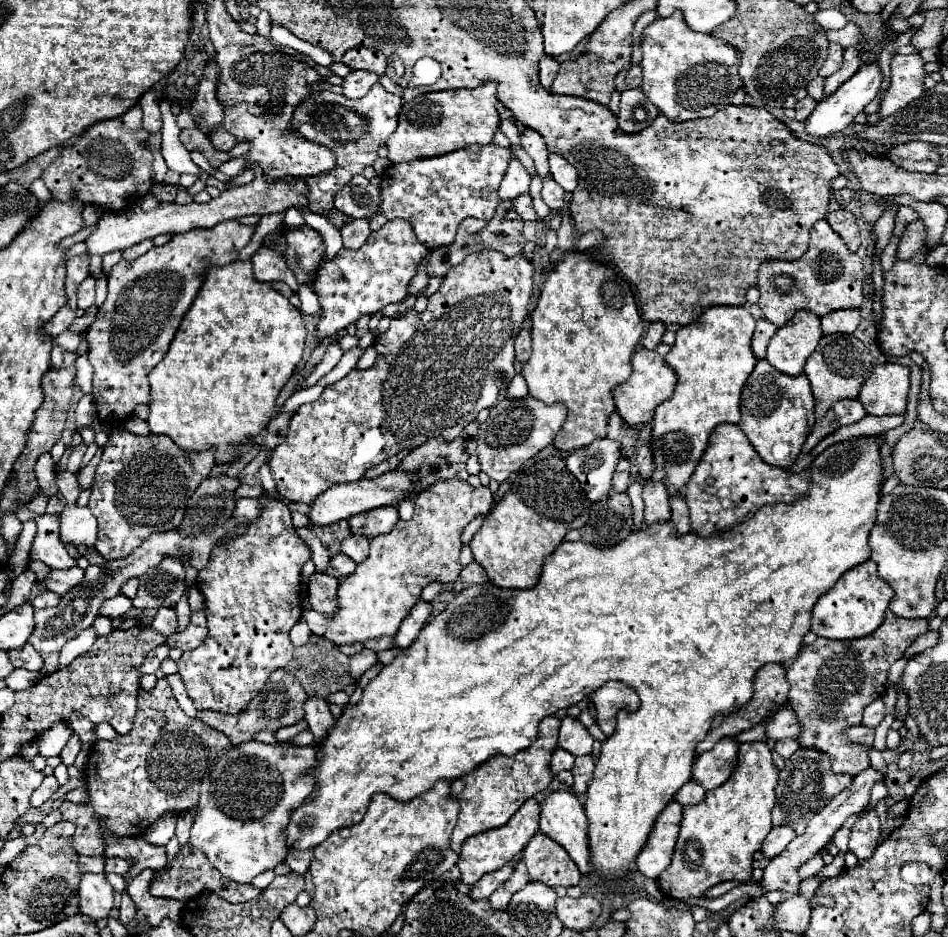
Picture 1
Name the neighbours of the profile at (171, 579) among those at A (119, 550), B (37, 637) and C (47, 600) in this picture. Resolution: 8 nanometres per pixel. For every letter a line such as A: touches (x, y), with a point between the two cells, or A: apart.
A: apart
B: touches (159, 563)
C: apart

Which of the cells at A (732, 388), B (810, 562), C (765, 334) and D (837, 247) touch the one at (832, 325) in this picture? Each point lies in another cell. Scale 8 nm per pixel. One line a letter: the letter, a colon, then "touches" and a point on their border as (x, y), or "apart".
A: apart
B: apart
C: apart
D: touches (849, 308)

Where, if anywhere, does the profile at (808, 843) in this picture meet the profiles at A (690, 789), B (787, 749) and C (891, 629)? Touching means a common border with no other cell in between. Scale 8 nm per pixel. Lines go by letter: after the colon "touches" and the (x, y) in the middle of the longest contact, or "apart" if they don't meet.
A: apart
B: apart
C: touches (862, 771)

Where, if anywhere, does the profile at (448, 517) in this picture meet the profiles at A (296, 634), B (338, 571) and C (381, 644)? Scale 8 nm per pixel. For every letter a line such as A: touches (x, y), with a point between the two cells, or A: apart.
A: touches (307, 626)
B: touches (349, 573)
C: touches (378, 637)

